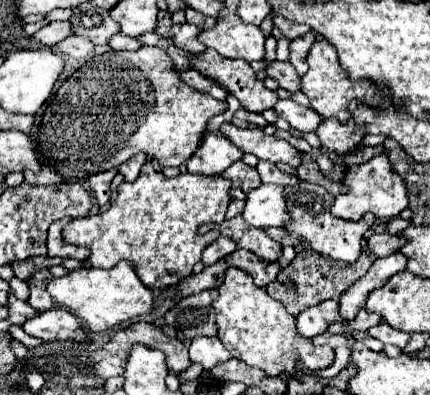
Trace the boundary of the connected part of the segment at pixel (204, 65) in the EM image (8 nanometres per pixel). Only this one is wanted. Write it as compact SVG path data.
M206 48L204 52L190 54L190 66L198 70L202 76L212 78L222 88L226 88L232 96L236 96L248 112L264 112L274 106L278 100L276 92L270 92L262 80L256 78L256 72L248 62L222 58L214 50Z

